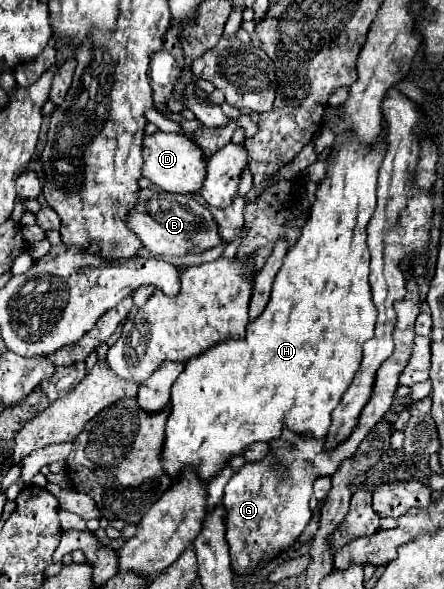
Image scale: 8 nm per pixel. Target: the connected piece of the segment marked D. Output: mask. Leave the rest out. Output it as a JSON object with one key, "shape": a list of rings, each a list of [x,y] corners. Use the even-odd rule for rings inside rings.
{"shape":[[[146,134],[142,142],[142,156],[144,156],[144,166],[142,166],[142,176],[148,178],[150,182],[158,184],[162,190],[176,192],[176,194],[194,194],[200,190],[204,174],[206,174],[206,162],[202,156],[202,150],[194,146],[194,142],[184,136],[184,134]]]}

